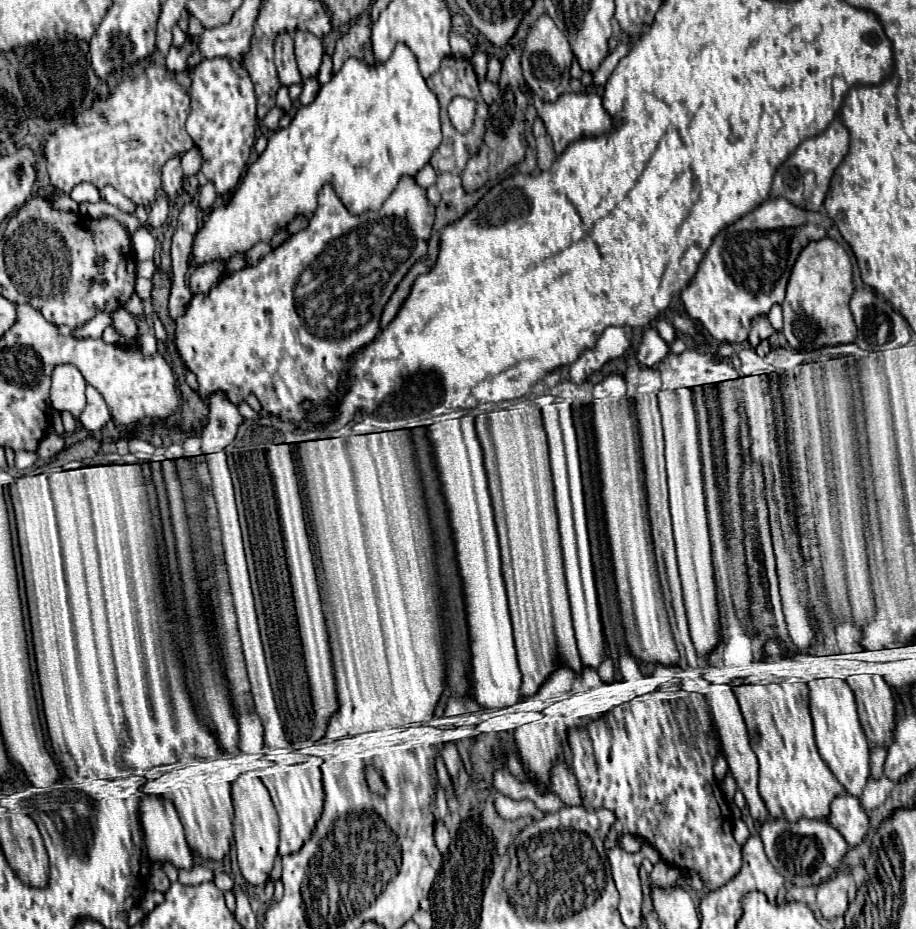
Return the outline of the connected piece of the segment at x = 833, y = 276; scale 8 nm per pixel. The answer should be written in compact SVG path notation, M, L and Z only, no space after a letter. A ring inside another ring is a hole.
M830 237L810 241L792 267L782 303L788 345L792 345L792 349L818 349L824 345L852 343L856 339L856 325L848 307L852 291L852 263L846 249Z

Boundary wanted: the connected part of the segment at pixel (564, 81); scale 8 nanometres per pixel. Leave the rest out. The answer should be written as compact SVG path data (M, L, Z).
M544 13L538 17L538 21L530 27L526 43L524 43L524 55L522 55L522 71L528 87L542 99L554 101L564 91L568 91L570 81L570 65L572 65L572 49L568 45L568 39L560 29L554 25L554 21Z

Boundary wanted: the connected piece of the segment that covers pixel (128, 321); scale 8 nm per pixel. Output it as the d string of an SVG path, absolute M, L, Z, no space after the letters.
M124 307L116 309L116 313L112 313L110 317L112 317L110 327L114 327L120 335L126 335L126 337L136 337L136 335L138 335L138 325L136 325L136 321L132 319L132 315L126 313Z

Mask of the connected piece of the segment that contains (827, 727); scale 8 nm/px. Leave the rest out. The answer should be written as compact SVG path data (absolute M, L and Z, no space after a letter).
M814 679L808 683L810 689L810 715L816 733L816 745L820 757L826 761L836 779L846 787L846 791L858 797L870 775L870 755L868 741L860 727L854 695L846 681L842 679Z

